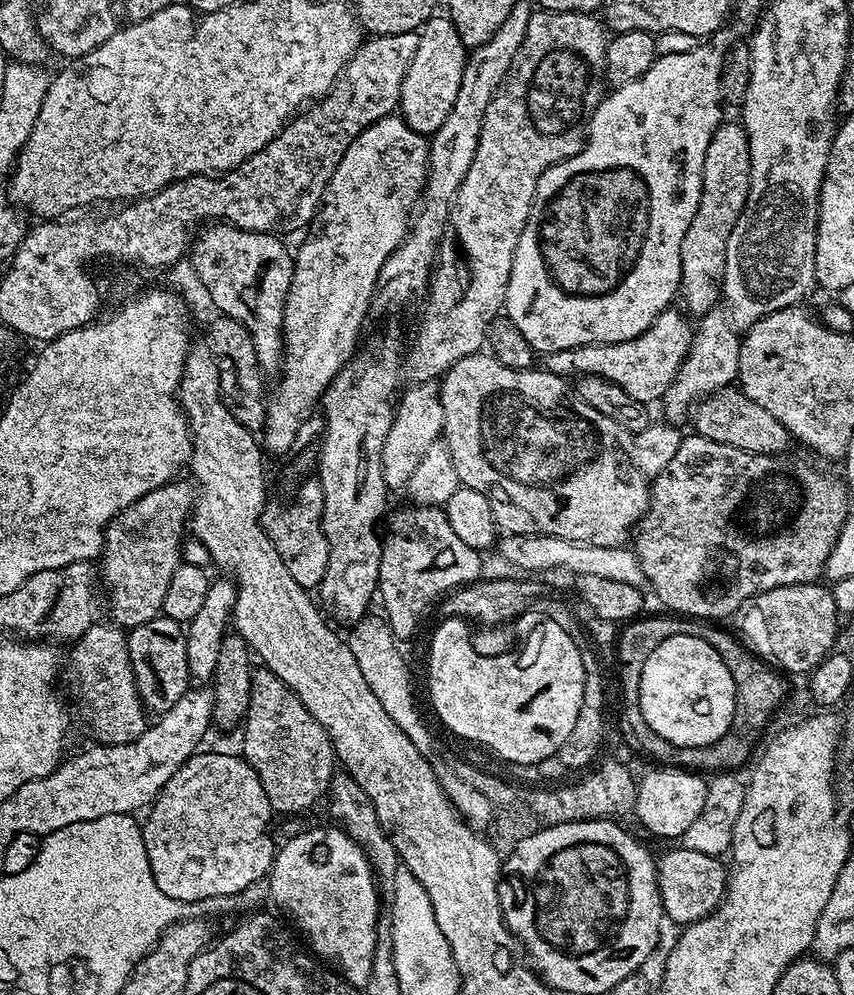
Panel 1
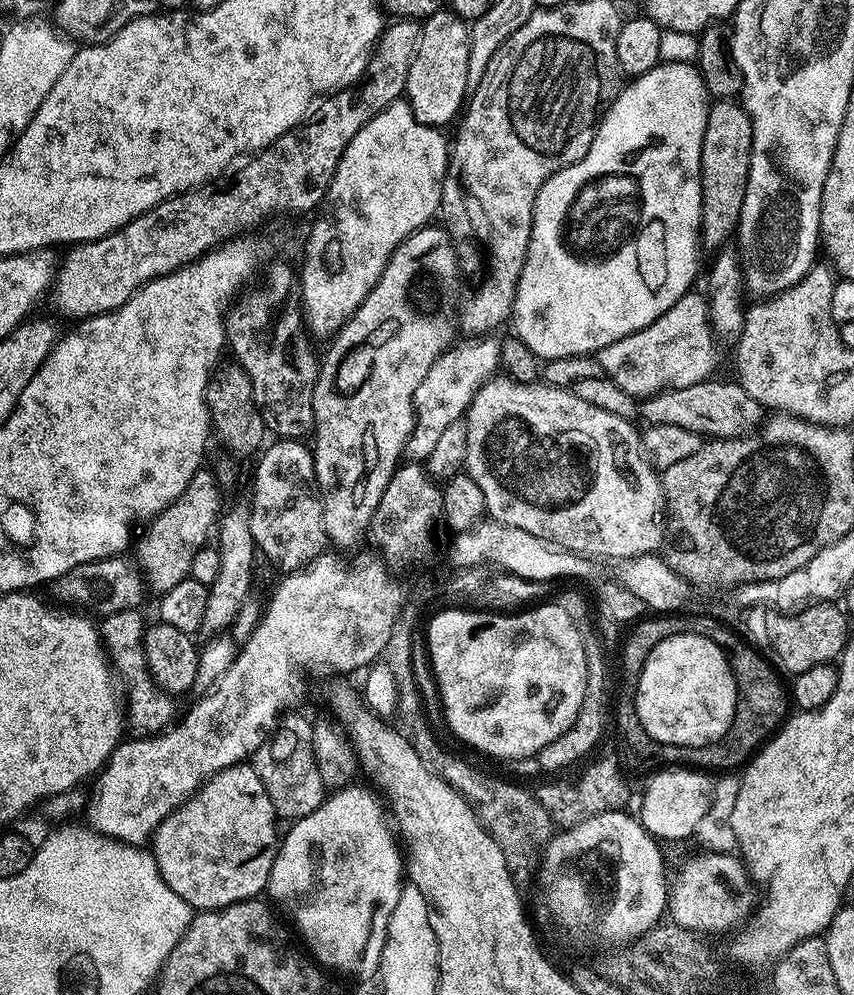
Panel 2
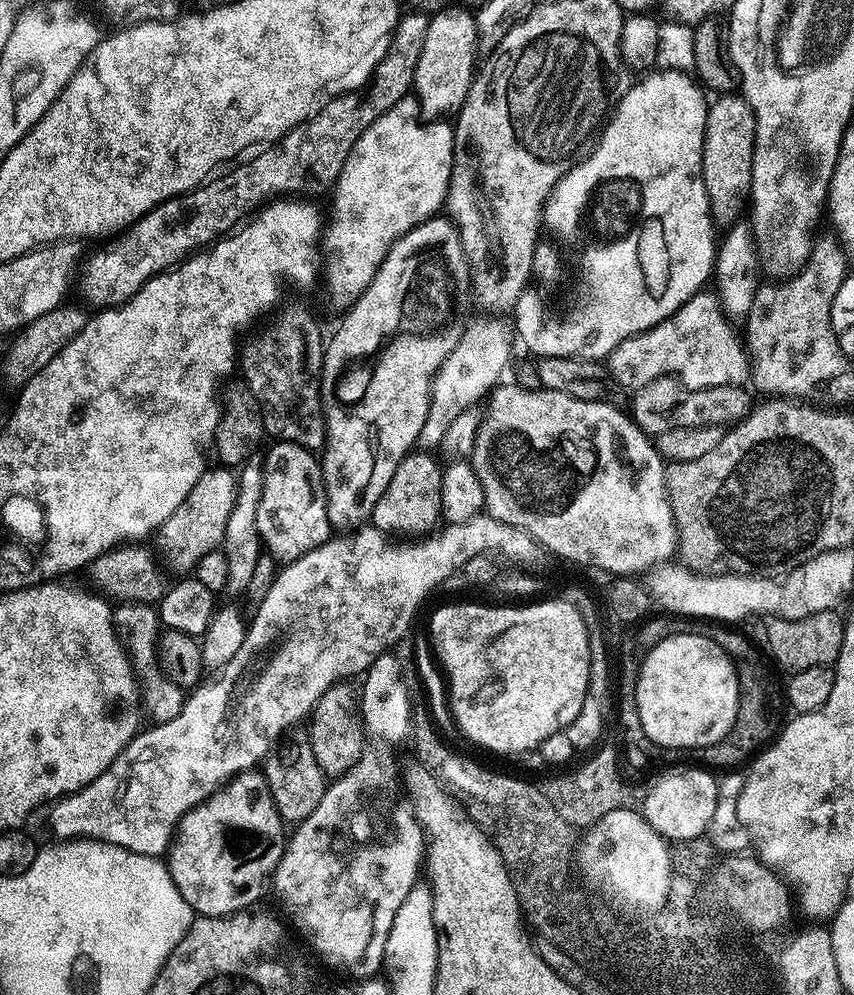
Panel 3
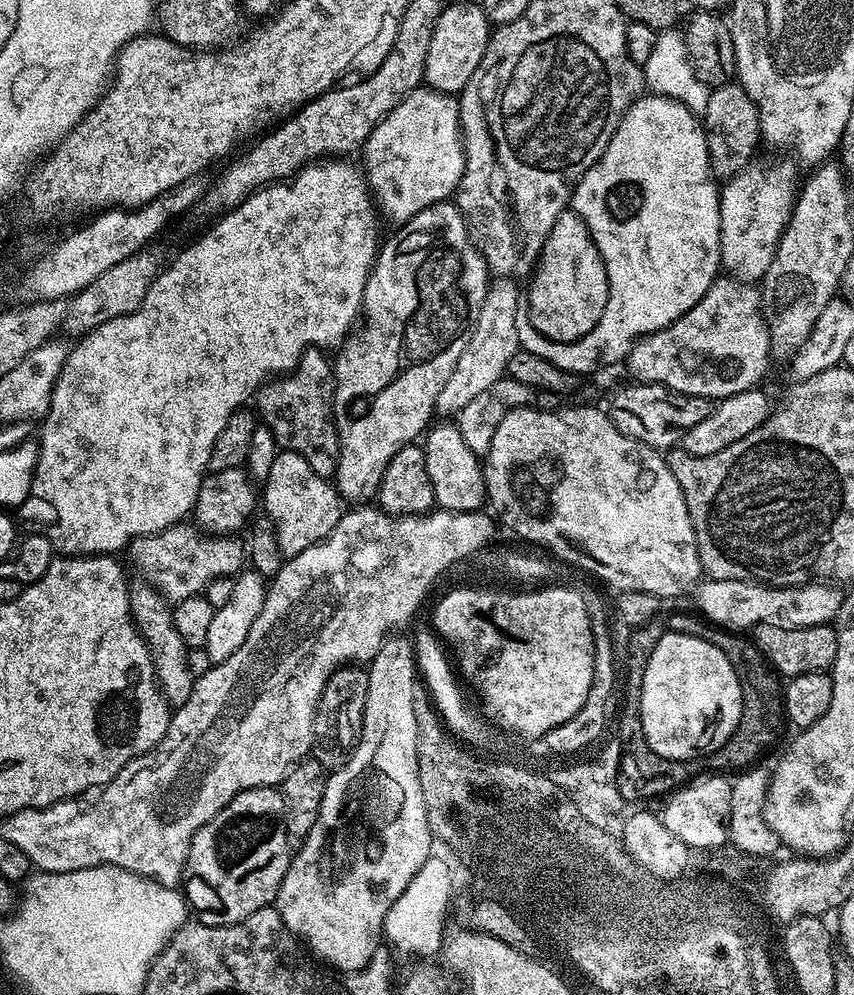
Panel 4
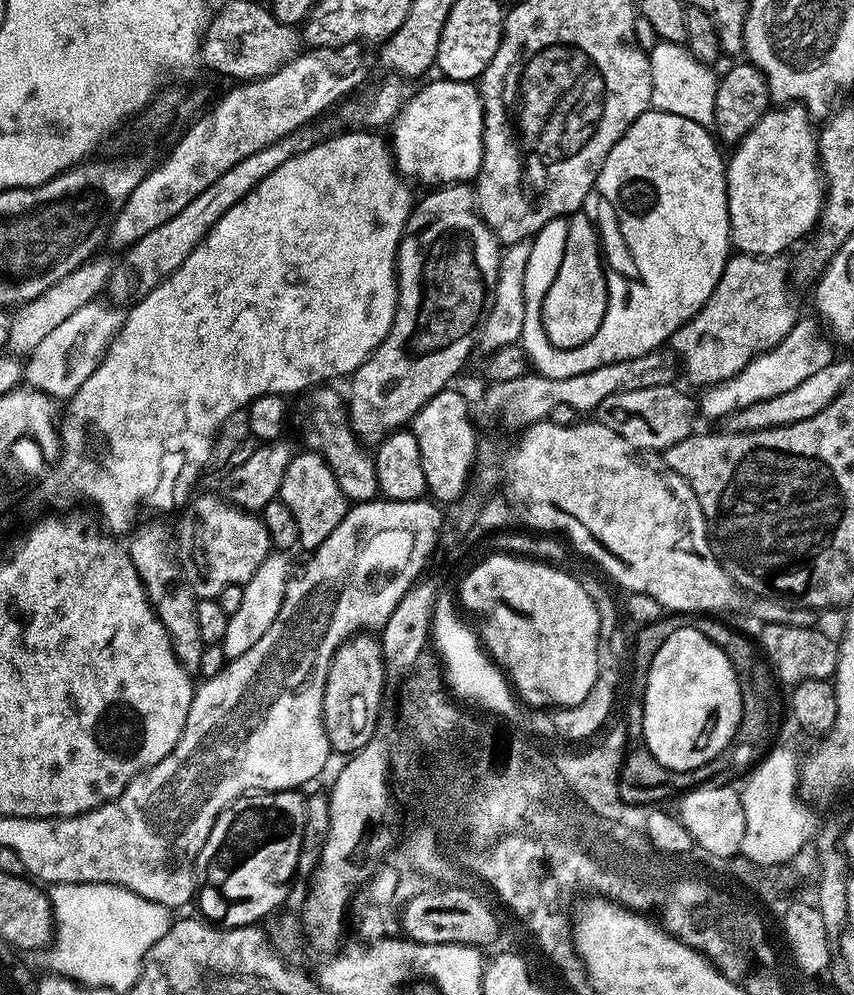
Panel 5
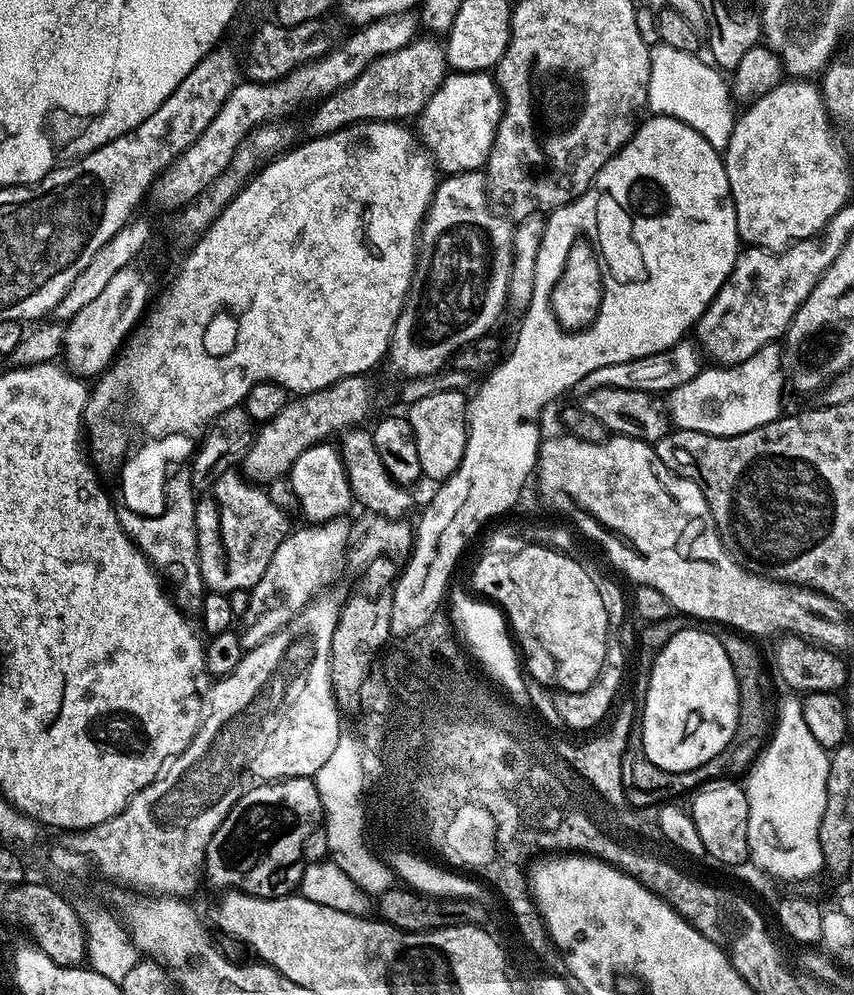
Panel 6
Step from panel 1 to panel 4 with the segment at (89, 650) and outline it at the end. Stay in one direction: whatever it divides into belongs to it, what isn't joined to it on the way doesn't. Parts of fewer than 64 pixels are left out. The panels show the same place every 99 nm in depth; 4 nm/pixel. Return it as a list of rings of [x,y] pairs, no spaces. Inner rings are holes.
[[[136,578],[130,584],[130,604],[132,618],[136,621],[137,628],[143,633],[154,657],[157,679],[165,692],[169,703],[174,706],[182,705],[186,698],[190,698],[196,676],[192,673],[189,647],[173,616],[174,608],[168,597],[156,591],[147,580]]]

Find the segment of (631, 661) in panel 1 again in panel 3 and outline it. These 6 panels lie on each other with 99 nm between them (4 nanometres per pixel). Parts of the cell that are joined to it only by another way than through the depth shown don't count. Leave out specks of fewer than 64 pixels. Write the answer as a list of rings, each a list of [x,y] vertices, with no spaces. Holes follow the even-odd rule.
[[[690,618],[686,624],[672,624],[672,628],[688,628],[686,634],[698,634],[710,638],[718,646],[722,646],[722,650],[731,658],[732,663],[736,666],[736,676],[740,680],[740,701],[738,702],[738,710],[736,711],[736,720],[732,723],[732,728],[724,736],[723,740],[719,740],[716,744],[711,744],[709,748],[703,749],[699,753],[701,765],[707,766],[709,769],[724,768],[723,770],[736,770],[741,766],[747,765],[773,739],[774,728],[772,732],[772,720],[768,717],[768,692],[764,689],[764,676],[760,673],[760,664],[756,661],[756,652],[752,649],[752,644],[740,632],[735,632],[735,627],[725,626],[720,622],[705,622],[699,618]]]

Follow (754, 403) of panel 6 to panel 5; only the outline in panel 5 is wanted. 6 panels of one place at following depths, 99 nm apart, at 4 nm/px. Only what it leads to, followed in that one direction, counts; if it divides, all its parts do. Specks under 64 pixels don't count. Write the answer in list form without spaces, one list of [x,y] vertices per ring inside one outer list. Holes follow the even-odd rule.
[[[797,319],[790,334],[786,334],[786,338],[778,342],[778,346],[763,352],[761,356],[755,356],[734,378],[724,380],[721,384],[707,385],[701,391],[704,393],[698,396],[699,415],[703,419],[705,416],[708,420],[723,421],[733,412],[746,406],[754,406],[754,402],[775,398],[777,394],[786,394],[786,390],[794,390],[794,386],[798,386],[798,382],[802,382],[805,378],[810,378],[810,374],[818,374],[822,366],[833,360],[834,344],[822,331],[821,325],[815,319],[812,320]]]

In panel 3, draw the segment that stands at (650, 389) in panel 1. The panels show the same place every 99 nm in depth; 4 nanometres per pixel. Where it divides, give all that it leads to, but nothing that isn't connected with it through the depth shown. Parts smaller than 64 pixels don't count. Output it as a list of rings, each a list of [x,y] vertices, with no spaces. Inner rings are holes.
[[[701,290],[672,316],[650,330],[626,338],[606,357],[606,368],[627,390],[635,390],[655,380],[671,378],[685,388],[744,386],[750,380],[750,355],[745,341],[736,333],[720,297],[715,291]]]

